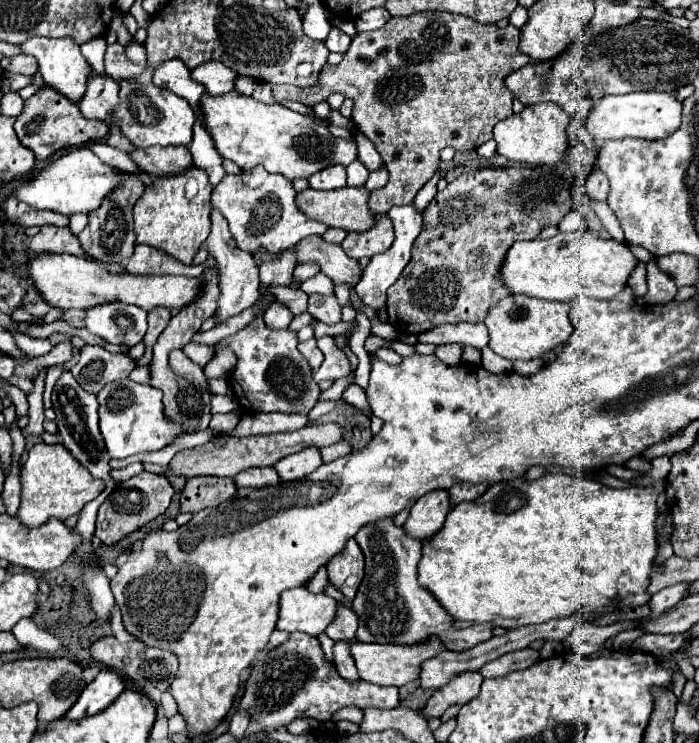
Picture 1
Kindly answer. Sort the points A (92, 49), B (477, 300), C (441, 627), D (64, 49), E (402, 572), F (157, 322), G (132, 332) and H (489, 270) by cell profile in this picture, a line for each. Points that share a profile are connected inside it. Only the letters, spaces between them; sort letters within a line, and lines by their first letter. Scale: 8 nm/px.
A
B H
C E
D
F
G

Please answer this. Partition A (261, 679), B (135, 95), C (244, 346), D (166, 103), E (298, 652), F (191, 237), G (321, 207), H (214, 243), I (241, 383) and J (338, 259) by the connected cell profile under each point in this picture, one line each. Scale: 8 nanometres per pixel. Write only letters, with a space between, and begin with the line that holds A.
A E
B D
C I
F
G
H
J

